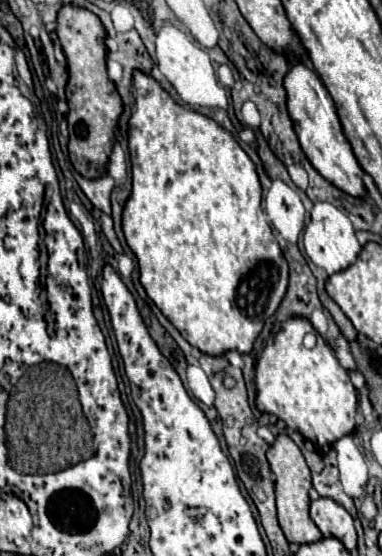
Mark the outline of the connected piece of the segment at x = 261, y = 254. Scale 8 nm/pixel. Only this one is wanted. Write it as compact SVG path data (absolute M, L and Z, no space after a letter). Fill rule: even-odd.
M135 72L133 86L137 92L135 112L129 120L133 192L123 210L123 232L139 260L141 284L193 348L209 356L229 350L249 354L265 320L279 308L289 284L287 260L261 208L261 184L255 164L231 132L215 120L179 106L151 76Z

